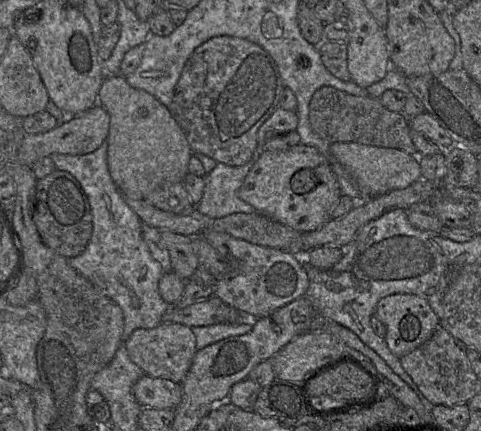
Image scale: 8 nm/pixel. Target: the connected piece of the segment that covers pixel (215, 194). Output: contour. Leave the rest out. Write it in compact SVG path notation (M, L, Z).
M257 145L251 159L242 166L235 167L222 163L217 163L215 168L210 173L204 176L204 192L200 202L196 205L196 210L200 214L210 218L222 218L234 213L249 214L255 212L255 209L251 205L242 201L237 196L237 191L243 183L243 180L248 174L249 170L259 159L263 151L264 147L261 145Z

